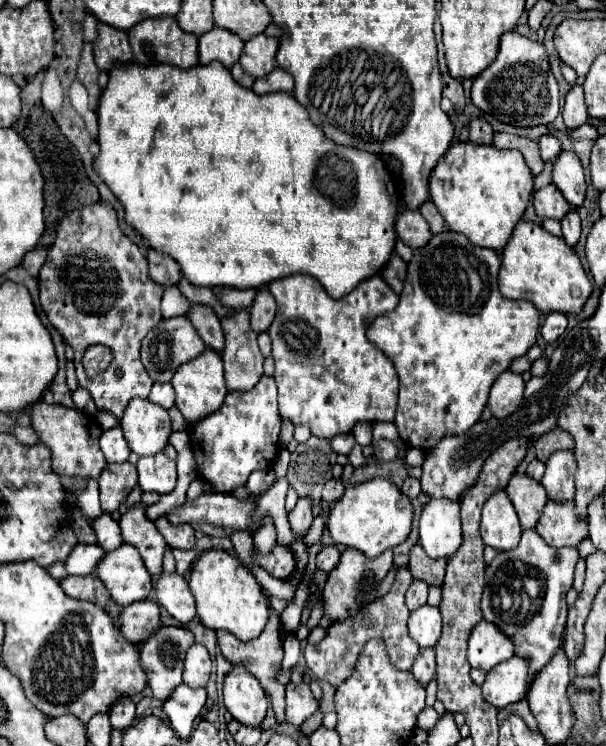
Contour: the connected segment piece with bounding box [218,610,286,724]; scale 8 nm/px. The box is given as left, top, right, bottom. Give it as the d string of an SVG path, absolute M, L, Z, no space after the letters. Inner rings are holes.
M272 610L270 612L270 620L264 628L264 632L256 638L256 640L250 640L250 642L240 642L238 638L234 638L232 634L228 632L218 632L218 646L220 646L220 652L222 656L230 662L230 664L240 664L244 668L248 668L248 672L252 672L260 684L264 686L264 690L272 696L272 708L276 712L276 722L278 724L284 724L286 722L286 716L284 716L284 686L280 686L276 682L276 674L280 672L280 664L282 664L282 656L284 656L284 650L282 650L282 624L280 624L280 618L278 614Z

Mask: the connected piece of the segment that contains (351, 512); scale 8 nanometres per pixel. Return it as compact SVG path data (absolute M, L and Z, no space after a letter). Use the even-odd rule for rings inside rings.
M374 478L346 488L342 500L338 500L330 512L328 532L334 544L354 548L364 556L376 558L386 548L394 548L408 538L412 530L412 518L414 518L412 500L404 496L394 482L386 478Z

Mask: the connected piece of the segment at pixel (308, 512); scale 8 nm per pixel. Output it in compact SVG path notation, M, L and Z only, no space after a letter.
M300 496L296 508L288 514L288 520L292 524L292 530L298 534L304 534L310 524L312 524L312 500L308 500L308 496Z

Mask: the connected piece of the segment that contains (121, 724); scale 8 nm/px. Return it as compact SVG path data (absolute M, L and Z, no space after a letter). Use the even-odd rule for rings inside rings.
M122 698L122 700L118 700L114 706L112 706L112 710L110 710L110 722L112 722L112 728L114 730L124 730L124 728L128 728L130 724L132 724L132 720L134 720L134 714L136 712L136 704L130 700L130 698Z

